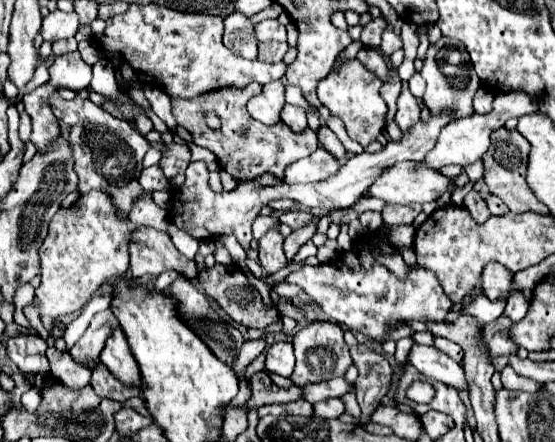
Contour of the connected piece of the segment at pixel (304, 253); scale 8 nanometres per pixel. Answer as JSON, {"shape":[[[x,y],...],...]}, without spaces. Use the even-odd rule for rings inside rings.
{"shape":[[[308,241],[308,243],[304,243],[302,247],[300,247],[300,251],[294,255],[294,261],[296,263],[304,263],[308,257],[314,257],[317,254],[318,248],[312,241]]]}

